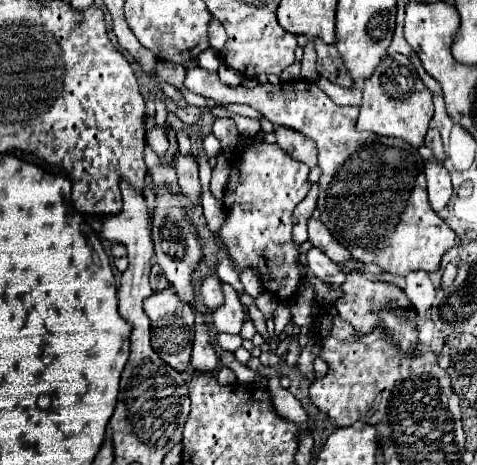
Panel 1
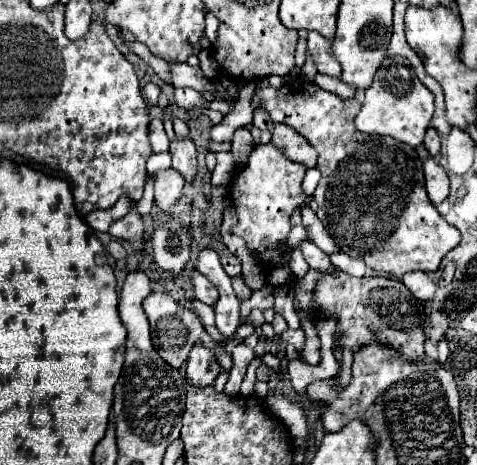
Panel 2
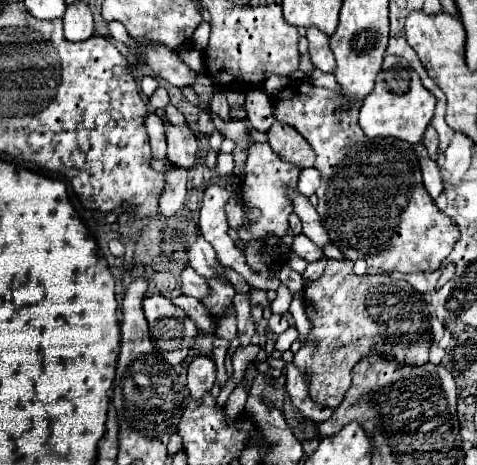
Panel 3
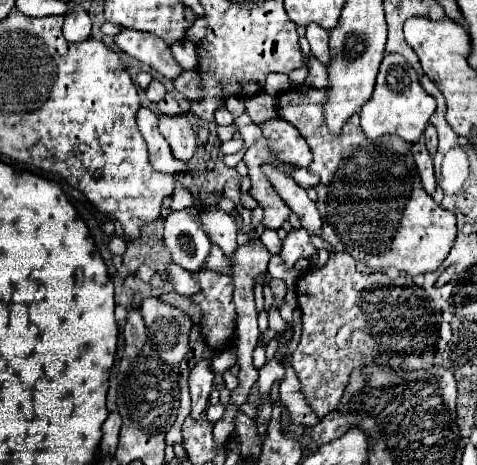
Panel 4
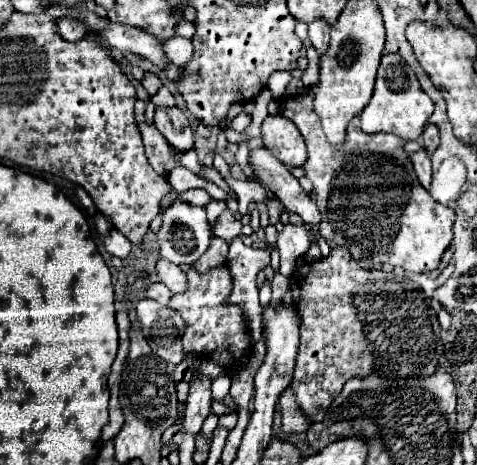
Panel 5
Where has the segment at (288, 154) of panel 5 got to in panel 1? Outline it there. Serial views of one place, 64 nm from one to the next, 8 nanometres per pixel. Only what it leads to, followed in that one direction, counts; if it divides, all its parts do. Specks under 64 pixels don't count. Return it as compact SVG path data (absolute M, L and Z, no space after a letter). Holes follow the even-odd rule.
M276 126L276 140L278 146L294 160L308 164L310 168L316 166L316 144L312 144L312 140L304 138L300 132L286 126Z

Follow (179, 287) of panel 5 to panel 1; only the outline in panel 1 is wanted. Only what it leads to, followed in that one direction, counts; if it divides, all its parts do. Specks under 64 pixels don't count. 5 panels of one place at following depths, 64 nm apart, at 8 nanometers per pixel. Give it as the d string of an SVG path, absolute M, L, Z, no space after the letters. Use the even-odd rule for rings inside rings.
M210 276L202 282L202 300L210 310L220 308L220 304L224 302L224 294L222 294L222 282L216 276Z

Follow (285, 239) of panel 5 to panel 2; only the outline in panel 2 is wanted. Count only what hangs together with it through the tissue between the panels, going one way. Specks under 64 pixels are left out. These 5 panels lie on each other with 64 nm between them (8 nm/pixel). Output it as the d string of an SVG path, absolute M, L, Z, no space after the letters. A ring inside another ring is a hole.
M306 240L306 242L300 244L300 248L302 248L304 258L306 258L306 262L308 262L308 266L312 270L318 270L320 274L332 274L334 272L334 266L332 266L330 258L316 244L312 244L310 240Z

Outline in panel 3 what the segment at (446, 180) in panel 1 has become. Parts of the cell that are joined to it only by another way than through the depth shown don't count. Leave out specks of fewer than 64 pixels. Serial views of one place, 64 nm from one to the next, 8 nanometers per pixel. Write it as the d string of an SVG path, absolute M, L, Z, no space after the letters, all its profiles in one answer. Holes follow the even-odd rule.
M416 144L414 146L418 158L420 158L420 168L422 168L422 176L424 176L424 186L428 190L428 194L432 196L432 200L436 200L442 192L444 192L444 182L442 182L442 174L440 168L436 164L436 160L432 160L424 148L424 144Z

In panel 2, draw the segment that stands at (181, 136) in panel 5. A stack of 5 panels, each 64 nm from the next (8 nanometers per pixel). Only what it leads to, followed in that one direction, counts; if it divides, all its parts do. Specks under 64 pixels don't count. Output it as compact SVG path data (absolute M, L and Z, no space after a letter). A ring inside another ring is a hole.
M190 138L176 140L170 144L170 150L172 150L172 168L182 174L186 184L192 182L198 174L198 170L196 170L196 146L192 144L192 140Z

